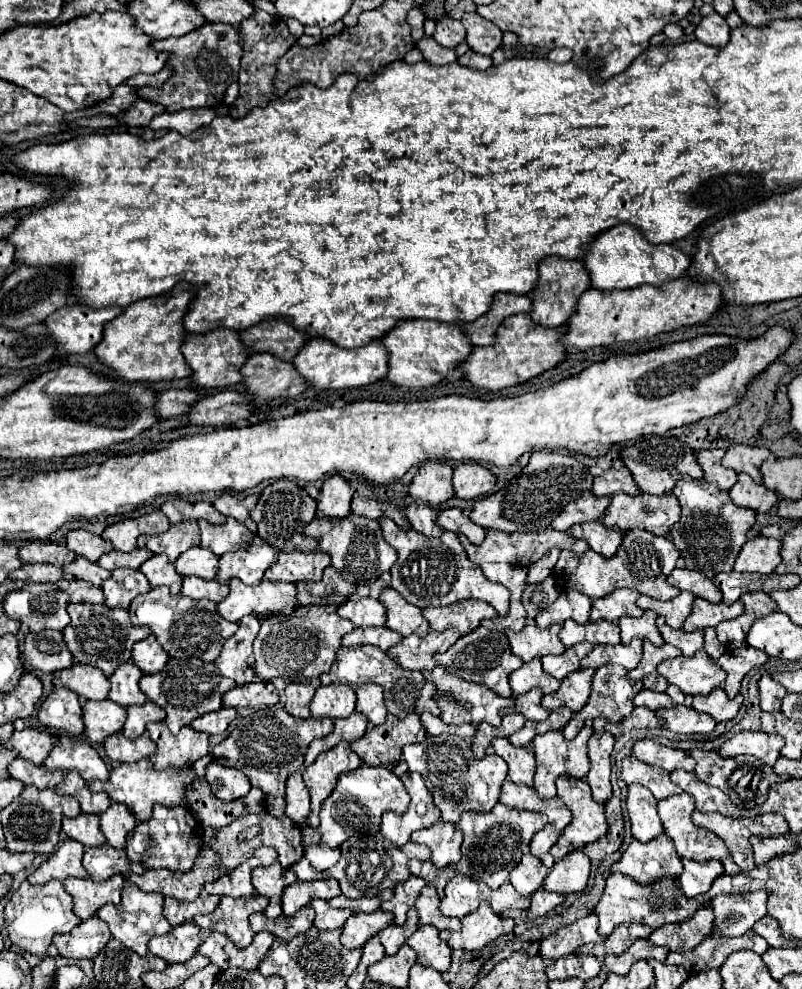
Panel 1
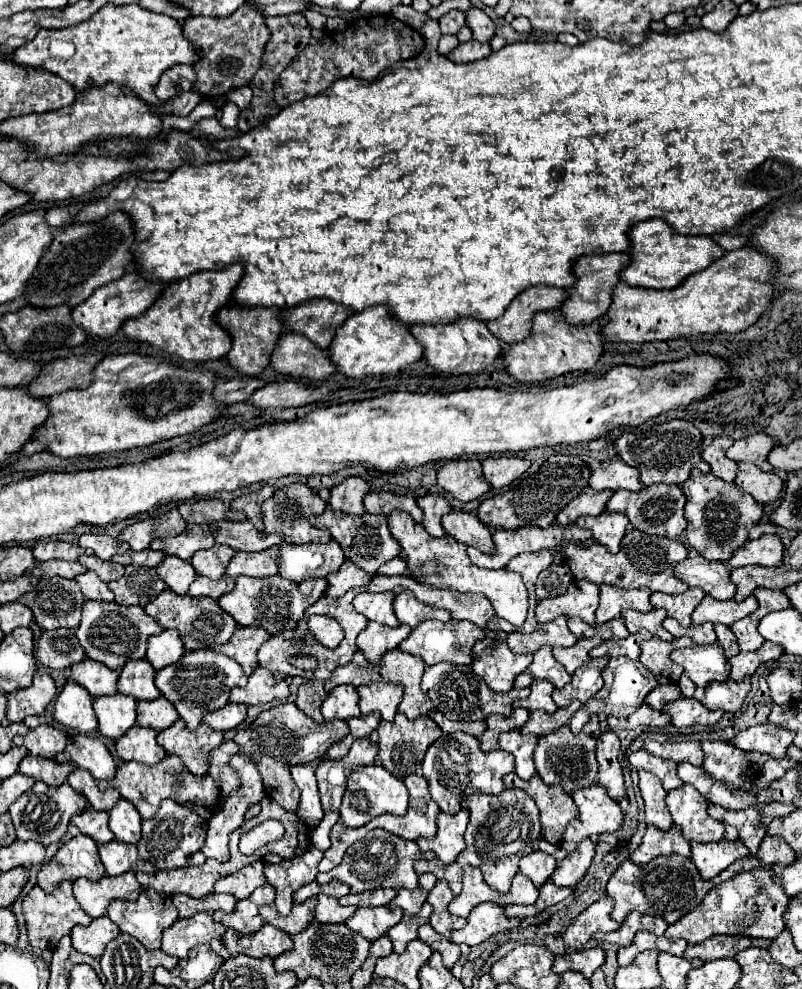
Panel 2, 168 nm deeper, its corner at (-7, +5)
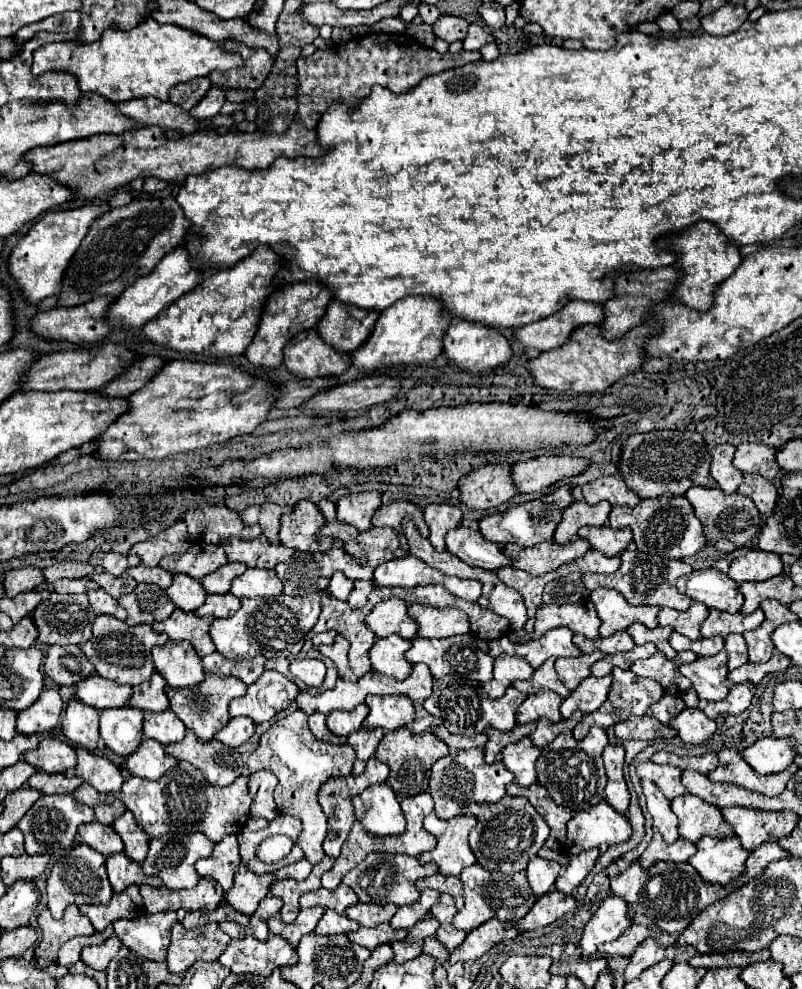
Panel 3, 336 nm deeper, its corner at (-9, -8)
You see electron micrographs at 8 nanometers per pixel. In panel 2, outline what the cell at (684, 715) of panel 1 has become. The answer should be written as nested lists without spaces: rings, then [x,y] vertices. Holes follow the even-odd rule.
[[[680,698],[680,700],[672,702],[672,704],[666,704],[662,712],[670,714],[674,726],[692,726],[692,724],[712,726],[724,714],[722,710],[716,710],[716,712],[708,710],[696,698]]]

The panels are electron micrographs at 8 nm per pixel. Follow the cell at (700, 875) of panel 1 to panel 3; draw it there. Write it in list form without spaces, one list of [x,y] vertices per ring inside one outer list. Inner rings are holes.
[[[736,835],[726,839],[702,837],[696,843],[696,849],[696,855],[692,855],[688,863],[700,873],[706,883],[726,885],[738,879],[748,859],[748,851],[740,845]]]

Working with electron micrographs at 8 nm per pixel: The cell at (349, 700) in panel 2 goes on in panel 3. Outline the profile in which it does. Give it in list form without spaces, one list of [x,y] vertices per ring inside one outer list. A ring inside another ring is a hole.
[[[356,705],[352,711],[332,711],[326,723],[334,735],[348,737],[350,733],[362,727],[362,721],[366,719],[366,715],[368,715],[366,705]]]

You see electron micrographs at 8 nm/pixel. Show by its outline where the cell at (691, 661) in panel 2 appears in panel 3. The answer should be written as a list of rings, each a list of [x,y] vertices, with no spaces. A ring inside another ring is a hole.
[[[726,653],[698,657],[694,663],[680,665],[680,673],[692,681],[692,689],[702,701],[720,701],[728,695],[728,659]]]

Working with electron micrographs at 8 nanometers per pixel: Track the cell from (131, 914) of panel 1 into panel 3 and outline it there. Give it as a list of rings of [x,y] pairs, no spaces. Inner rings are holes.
[[[162,911],[154,915],[140,915],[136,919],[114,921],[114,935],[128,949],[154,961],[166,959],[170,945],[170,929],[176,923],[176,911]]]

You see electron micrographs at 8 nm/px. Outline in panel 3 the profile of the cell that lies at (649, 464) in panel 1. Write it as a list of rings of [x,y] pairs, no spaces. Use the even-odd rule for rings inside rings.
[[[650,431],[650,433],[636,433],[628,437],[618,471],[628,487],[632,487],[638,497],[660,497],[660,495],[684,495],[690,487],[716,487],[710,471],[710,453],[702,439],[702,435],[694,431]]]

